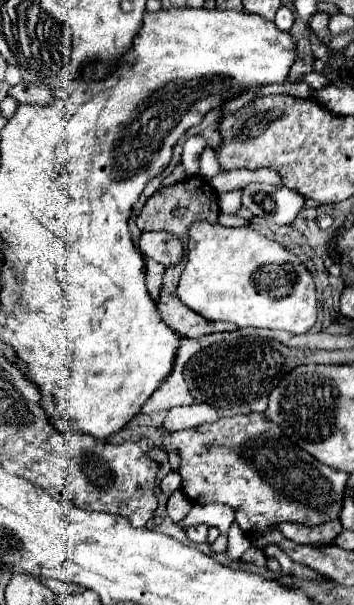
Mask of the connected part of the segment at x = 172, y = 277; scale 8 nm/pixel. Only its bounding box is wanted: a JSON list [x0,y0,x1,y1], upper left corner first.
[158,271,236,337]

